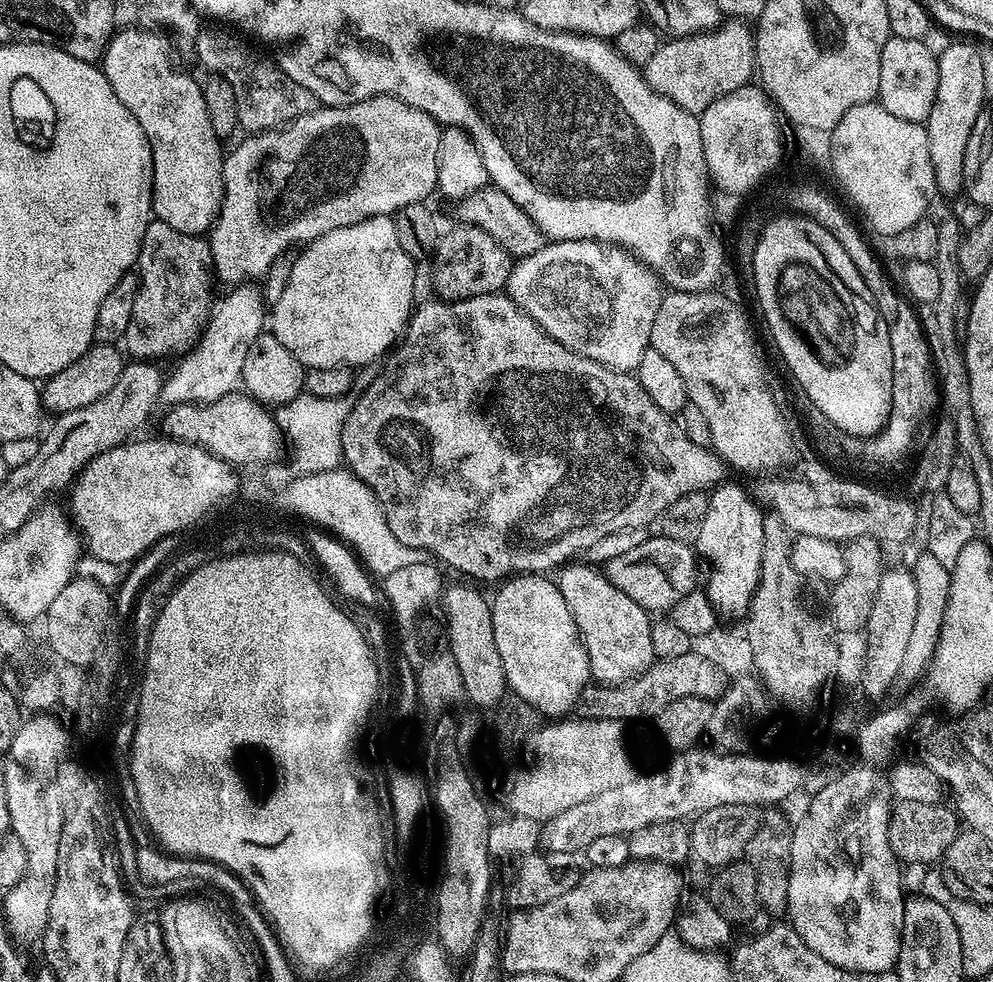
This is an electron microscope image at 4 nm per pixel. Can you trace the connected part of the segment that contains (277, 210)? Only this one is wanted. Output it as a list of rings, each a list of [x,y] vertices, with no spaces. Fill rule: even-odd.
[[[375,96],[357,104],[346,104],[343,108],[320,106],[315,112],[291,120],[282,128],[273,128],[271,132],[258,132],[244,138],[248,140],[242,141],[232,153],[229,151],[224,157],[224,197],[220,203],[220,212],[207,237],[208,249],[212,251],[211,267],[214,269],[215,279],[219,283],[221,280],[224,284],[230,284],[228,286],[244,286],[249,282],[256,282],[256,279],[259,281],[270,270],[270,264],[274,258],[283,252],[307,246],[319,236],[330,234],[330,230],[349,228],[363,220],[388,218],[402,206],[427,201],[429,199],[427,196],[437,191],[436,163],[441,131],[441,125],[431,120],[426,113],[411,108],[409,104],[404,104],[400,100],[395,100],[393,96]]]

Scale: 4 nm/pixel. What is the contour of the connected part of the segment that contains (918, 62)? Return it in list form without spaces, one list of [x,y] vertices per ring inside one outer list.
[[[889,35],[886,46],[882,46],[878,102],[890,110],[894,118],[915,124],[927,121],[930,110],[934,110],[934,98],[938,94],[938,56],[926,45],[924,40]]]

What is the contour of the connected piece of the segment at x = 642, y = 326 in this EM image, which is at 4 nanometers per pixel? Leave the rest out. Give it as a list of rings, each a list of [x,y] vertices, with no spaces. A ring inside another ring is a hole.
[[[557,240],[545,243],[542,250],[538,250],[529,256],[519,257],[512,265],[512,273],[506,285],[507,295],[512,297],[512,301],[522,309],[544,332],[550,334],[562,346],[582,354],[599,364],[605,364],[608,368],[613,368],[616,372],[631,373],[642,362],[642,354],[650,347],[650,330],[654,330],[654,317],[658,314],[658,306],[662,306],[666,295],[665,285],[659,276],[637,258],[627,248],[615,244],[604,244],[596,248],[596,253],[600,255],[600,324],[594,324],[592,334],[594,344],[584,344],[576,340],[576,328],[572,318],[560,318],[560,306],[552,304],[552,290],[548,290],[552,282],[552,264],[560,264],[560,252],[568,252],[568,260],[572,260],[572,240]]]

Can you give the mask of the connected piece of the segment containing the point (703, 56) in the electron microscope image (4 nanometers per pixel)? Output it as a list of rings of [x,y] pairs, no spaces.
[[[732,18],[707,32],[695,32],[693,36],[678,36],[669,39],[669,41],[669,44],[666,44],[666,42],[661,43],[654,56],[650,58],[648,62],[642,65],[642,75],[654,91],[656,91],[658,94],[662,94],[667,100],[674,101],[674,103],[676,103],[677,106],[682,110],[686,110],[687,112],[693,114],[702,113],[706,110],[706,106],[710,106],[710,104],[718,98],[729,96],[729,94],[732,92],[741,91],[741,89],[743,89],[745,85],[751,81],[748,80],[751,78],[751,76],[753,79],[754,65],[756,62],[756,38],[753,29],[749,27],[747,23],[741,22],[739,19]]]

